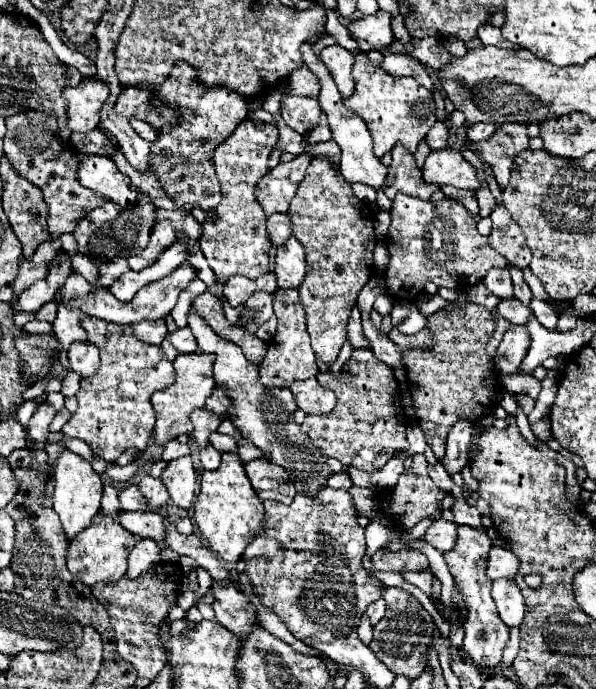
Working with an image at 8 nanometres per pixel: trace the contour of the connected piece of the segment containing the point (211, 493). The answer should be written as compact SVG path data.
M222 453L222 463L216 471L204 471L202 473L202 481L200 481L200 495L196 497L194 503L194 521L198 525L198 529L202 531L202 535L208 539L210 549L224 559L226 563L236 563L242 555L242 551L246 549L246 545L254 539L254 535L262 533L264 527L264 505L258 499L256 491L250 485L250 479L246 477L244 471L244 461L236 455L236 453Z

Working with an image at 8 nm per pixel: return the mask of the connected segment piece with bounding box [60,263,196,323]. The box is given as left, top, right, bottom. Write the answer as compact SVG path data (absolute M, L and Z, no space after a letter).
M184 263L184 265L180 265L174 273L166 275L164 279L144 285L144 287L134 295L134 299L128 301L128 303L118 301L118 299L116 299L110 291L106 291L106 289L92 289L92 291L90 291L88 295L84 295L84 297L72 297L72 299L60 301L60 303L64 303L64 305L70 307L70 309L80 309L80 311L84 311L86 315L92 315L92 317L96 317L96 319L104 319L104 321L112 321L112 323L158 321L158 319L166 317L166 315L174 309L176 299L178 299L178 293L184 291L194 277L196 277L194 269L192 269L188 263Z

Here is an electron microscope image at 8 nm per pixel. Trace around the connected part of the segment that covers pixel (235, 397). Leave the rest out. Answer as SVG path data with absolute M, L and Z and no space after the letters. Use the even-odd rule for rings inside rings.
M196 309L188 311L188 327L194 333L200 351L204 353L216 353L214 363L214 377L216 385L222 387L226 393L230 393L232 405L228 407L228 419L236 425L236 429L242 433L244 439L254 443L264 453L266 461L272 461L280 465L290 481L296 485L298 493L304 493L306 497L316 497L320 489L326 487L326 481L332 475L332 469L328 467L328 457L300 431L300 425L294 421L294 411L298 409L294 405L294 399L290 397L290 391L284 387L266 387L258 379L258 367L246 361L242 349L220 335L216 335L206 321L196 313Z

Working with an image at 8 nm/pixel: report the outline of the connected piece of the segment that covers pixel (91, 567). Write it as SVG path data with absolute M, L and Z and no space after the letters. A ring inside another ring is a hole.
M98 513L94 515L92 525L86 531L82 531L74 541L70 541L68 571L86 585L94 585L98 581L118 581L126 575L126 561L134 543L136 543L134 535L126 533L126 529L118 525L116 517Z

